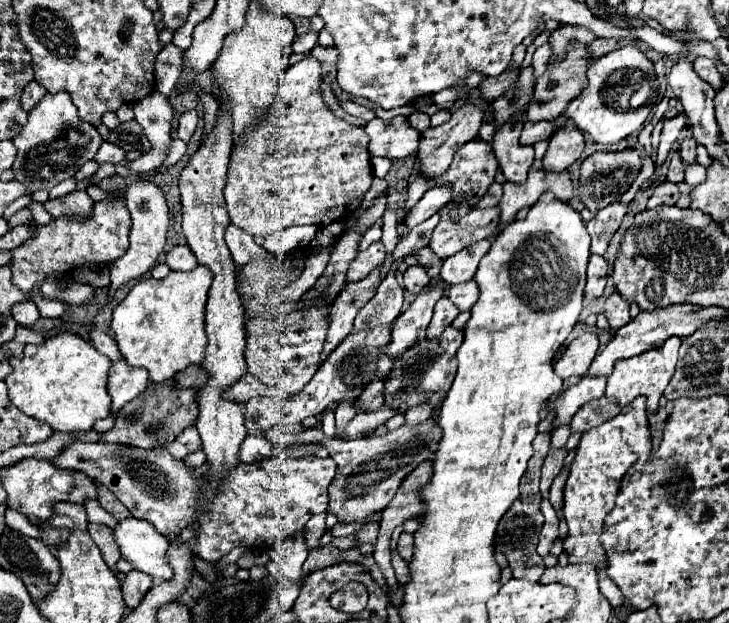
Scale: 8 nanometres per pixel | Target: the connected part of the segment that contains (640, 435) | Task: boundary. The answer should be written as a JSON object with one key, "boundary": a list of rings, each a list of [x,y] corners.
{"boundary":[[[637,398],[635,402],[623,406],[619,416],[583,434],[575,460],[571,464],[571,474],[567,478],[563,498],[563,512],[569,526],[565,538],[565,554],[569,556],[569,564],[591,562],[593,566],[597,566],[597,570],[605,568],[607,556],[599,542],[605,516],[615,508],[615,498],[627,470],[641,456],[649,456],[649,452],[651,452],[651,436],[643,398]]]}

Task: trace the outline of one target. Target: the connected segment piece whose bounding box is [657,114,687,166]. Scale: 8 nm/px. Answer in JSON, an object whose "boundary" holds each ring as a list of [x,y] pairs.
{"boundary":[[[677,114],[671,120],[665,120],[663,132],[661,132],[661,144],[659,144],[659,156],[657,156],[657,166],[661,166],[663,162],[669,160],[669,150],[671,146],[677,142],[681,130],[687,126],[687,116],[685,114]]]}

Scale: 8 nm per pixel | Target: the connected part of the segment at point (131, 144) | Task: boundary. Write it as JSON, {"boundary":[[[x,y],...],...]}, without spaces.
{"boundary":[[[133,120],[133,122],[127,122],[127,124],[121,124],[115,132],[109,134],[109,142],[111,144],[121,144],[121,148],[125,152],[129,150],[139,150],[143,154],[147,154],[151,150],[151,144],[149,140],[145,138],[143,134],[143,128]]]}

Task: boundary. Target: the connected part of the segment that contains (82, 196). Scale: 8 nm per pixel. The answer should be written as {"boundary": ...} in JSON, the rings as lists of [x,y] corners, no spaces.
{"boundary":[[[85,190],[79,192],[69,192],[63,198],[57,200],[47,200],[45,210],[53,216],[53,218],[61,218],[61,216],[69,216],[75,220],[87,218],[93,212],[93,200],[89,198],[89,194]]]}

